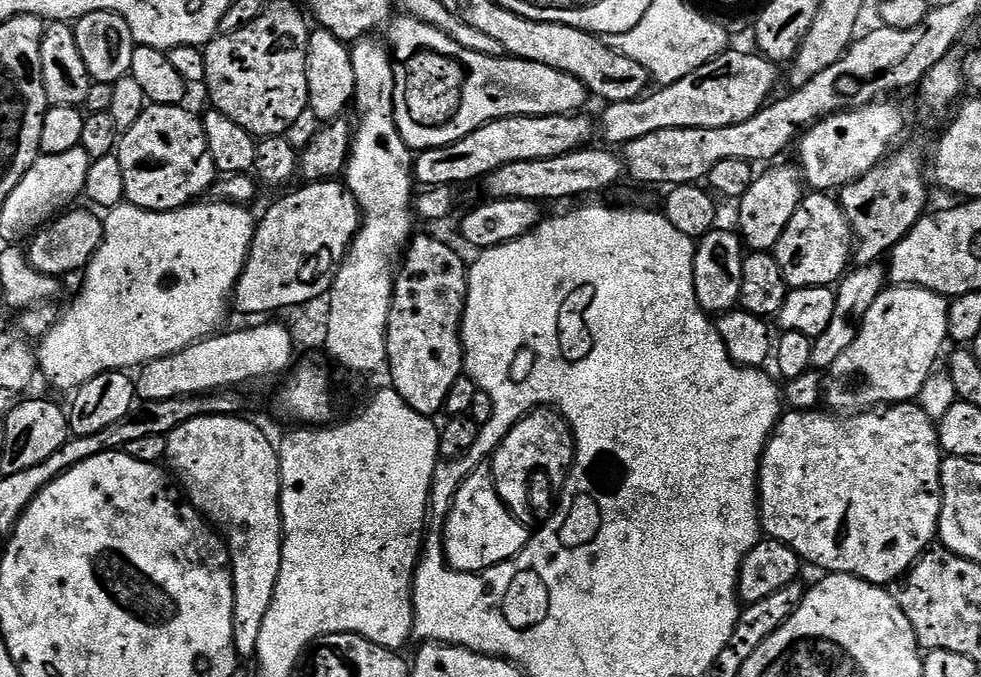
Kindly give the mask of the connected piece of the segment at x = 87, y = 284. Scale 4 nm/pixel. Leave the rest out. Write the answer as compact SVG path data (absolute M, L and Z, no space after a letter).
M127 202L120 203L115 208L107 209L103 217L104 240L101 241L88 267L83 269L84 285L80 293L72 300L72 305L65 312L57 315L56 323L46 335L38 340L38 372L45 376L56 388L69 388L75 390L81 388L90 378L94 378L103 372L118 372L121 370L139 369L145 364L158 358L166 358L170 354L180 352L183 348L189 348L200 340L207 340L215 336L225 327L224 315L230 312L230 301L235 291L235 286L244 273L244 264L248 260L248 252L252 249L252 239L256 233L257 221L252 220L249 209L242 204L229 204L227 202L215 202L216 204L204 204L205 202L193 202L185 207L176 208L173 211L147 212L145 208L139 208Z

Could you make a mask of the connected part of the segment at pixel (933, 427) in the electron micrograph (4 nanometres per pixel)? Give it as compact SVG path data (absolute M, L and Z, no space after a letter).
M909 402L907 404L894 404L885 407L883 410L869 410L859 414L833 414L831 411L823 410L809 410L807 412L798 412L795 410L788 410L781 415L780 420L776 423L776 429L772 432L772 436L768 440L768 445L764 448L764 456L760 460L760 526L765 537L782 542L786 546L793 548L800 556L801 561L813 564L816 568L824 568L825 573L831 574L833 572L841 572L847 576L856 576L859 580L865 580L871 584L878 584L881 586L891 585L891 580L899 581L911 569L912 565L928 551L930 545L937 539L938 529L940 527L940 465L942 463L942 449L940 446L940 434L937 425L933 420L922 411L919 403Z

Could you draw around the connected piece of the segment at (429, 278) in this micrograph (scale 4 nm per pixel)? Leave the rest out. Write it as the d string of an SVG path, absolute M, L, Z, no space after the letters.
M413 235L402 259L392 285L392 305L388 319L386 346L388 358L386 372L392 375L391 387L418 414L429 418L435 412L443 413L448 403L448 395L464 372L464 344L460 340L460 324L464 320L464 307L468 297L468 268L466 260L459 256L448 244L443 244L436 236Z

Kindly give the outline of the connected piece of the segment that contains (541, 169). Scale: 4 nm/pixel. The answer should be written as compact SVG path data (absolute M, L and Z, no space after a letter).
M585 146L577 152L567 152L558 158L542 158L541 160L527 160L514 162L494 170L486 177L488 184L487 195L493 200L568 200L571 196L588 196L591 192L600 192L611 184L620 180L620 175L625 175L626 169L623 159L616 156L615 151L607 147Z

